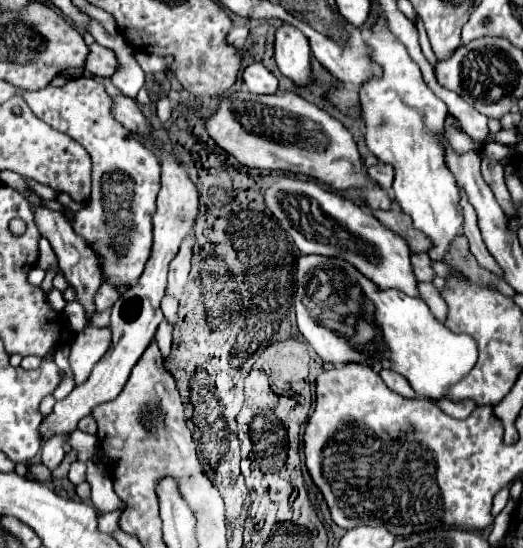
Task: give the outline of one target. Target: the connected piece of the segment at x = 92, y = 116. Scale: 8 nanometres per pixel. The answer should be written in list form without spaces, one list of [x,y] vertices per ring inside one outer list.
[[[92,78],[70,80],[68,84],[60,88],[48,86],[44,90],[24,92],[22,96],[32,108],[32,112],[42,122],[46,122],[50,128],[58,132],[72,136],[78,144],[82,144],[88,150],[92,158],[92,200],[88,208],[78,210],[78,212],[72,212],[66,208],[64,216],[70,220],[70,224],[74,224],[74,232],[78,232],[78,236],[82,236],[98,254],[98,260],[102,264],[104,282],[114,288],[132,286],[144,272],[144,264],[152,248],[152,222],[150,220],[152,220],[152,214],[156,212],[156,194],[160,188],[160,164],[156,156],[130,130],[126,130],[122,124],[118,124],[118,120],[114,120],[112,96],[106,92],[106,88],[100,82]]]

